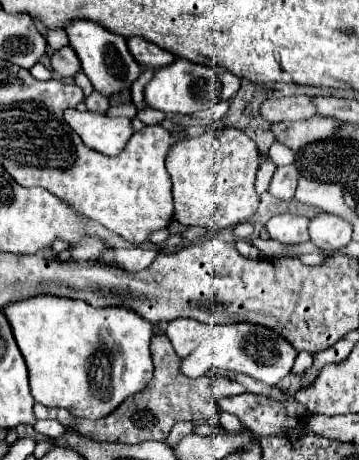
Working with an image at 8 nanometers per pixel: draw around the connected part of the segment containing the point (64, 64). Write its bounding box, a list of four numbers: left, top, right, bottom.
[50,45,80,77]

